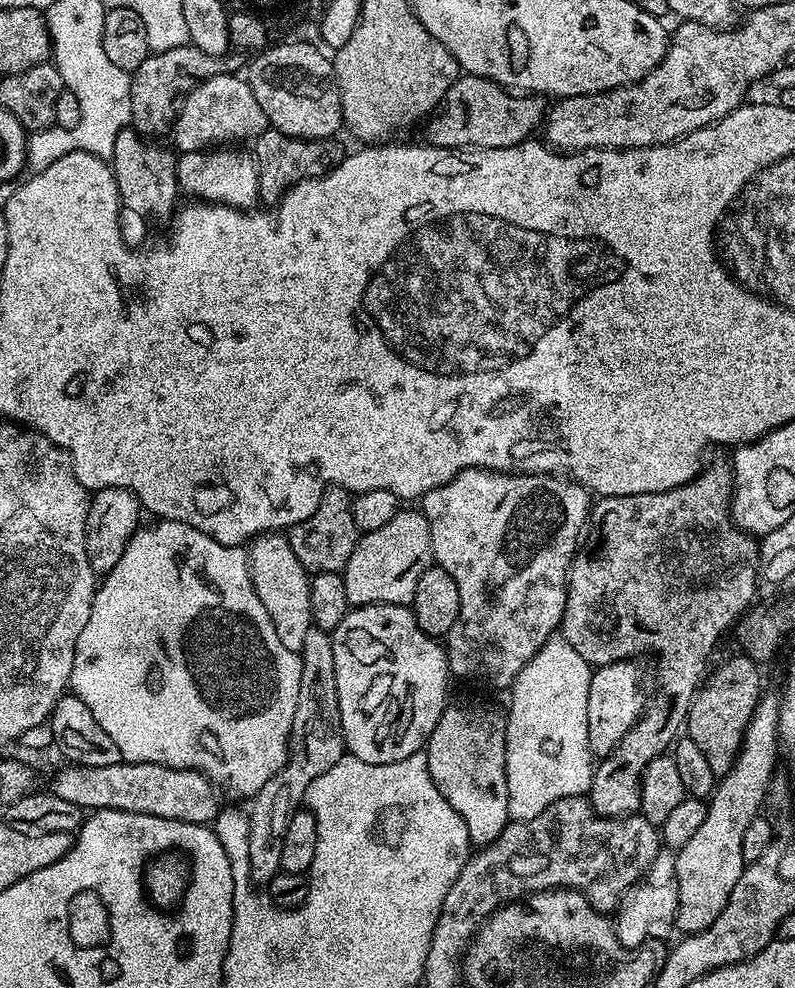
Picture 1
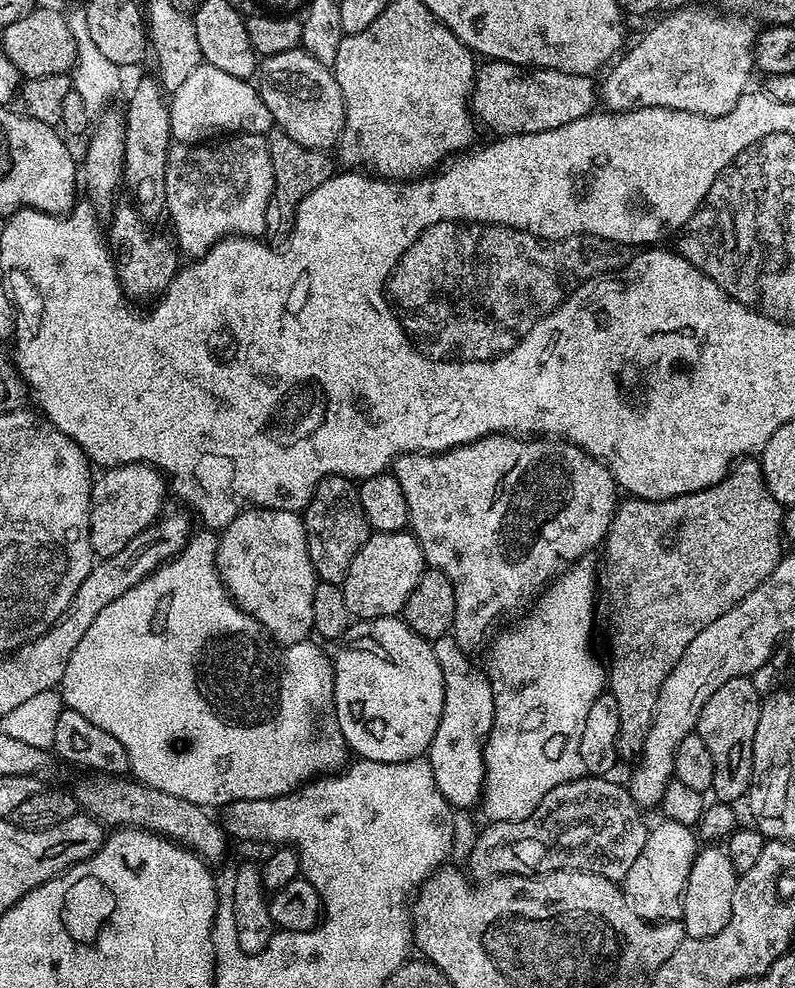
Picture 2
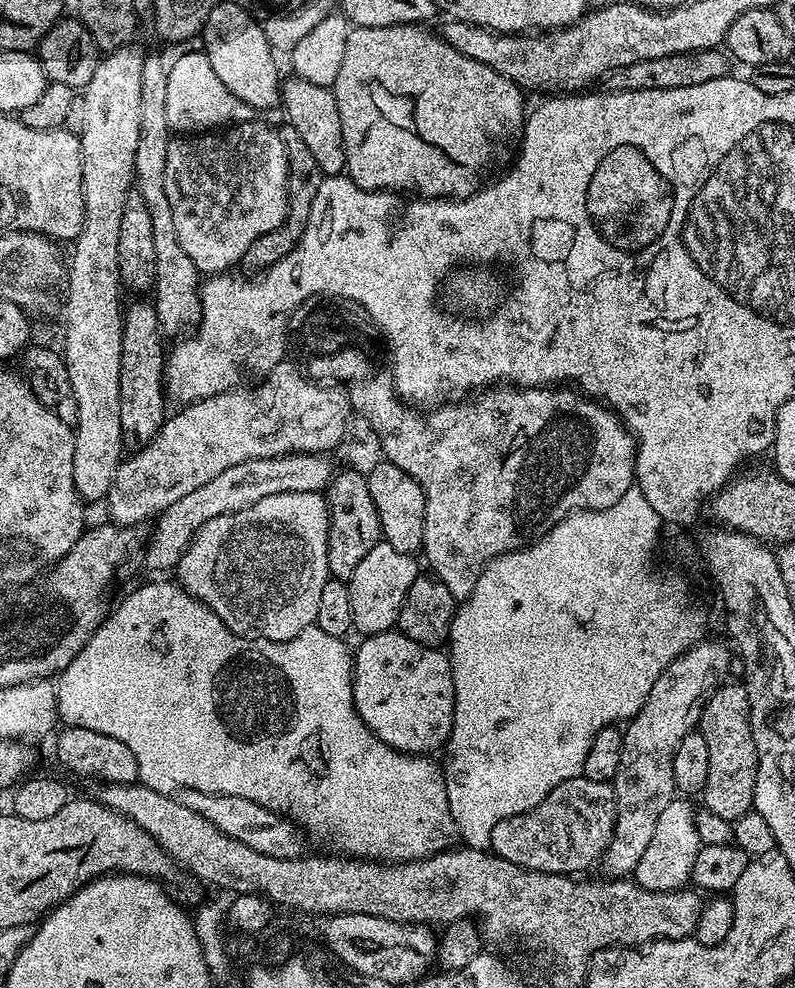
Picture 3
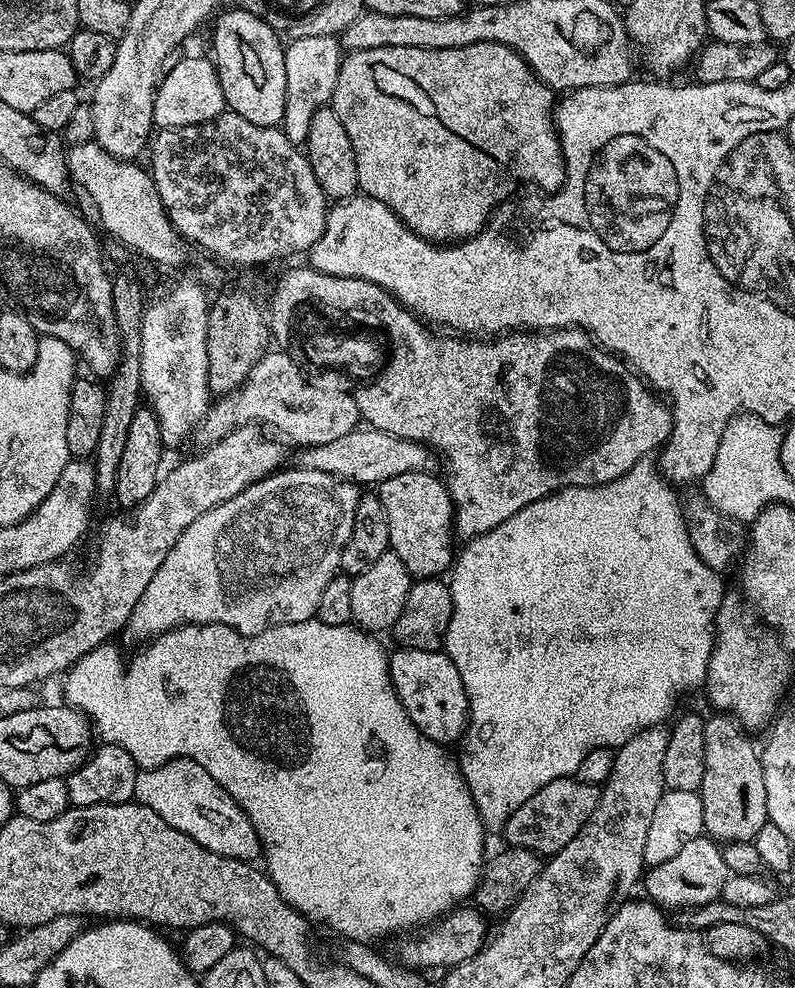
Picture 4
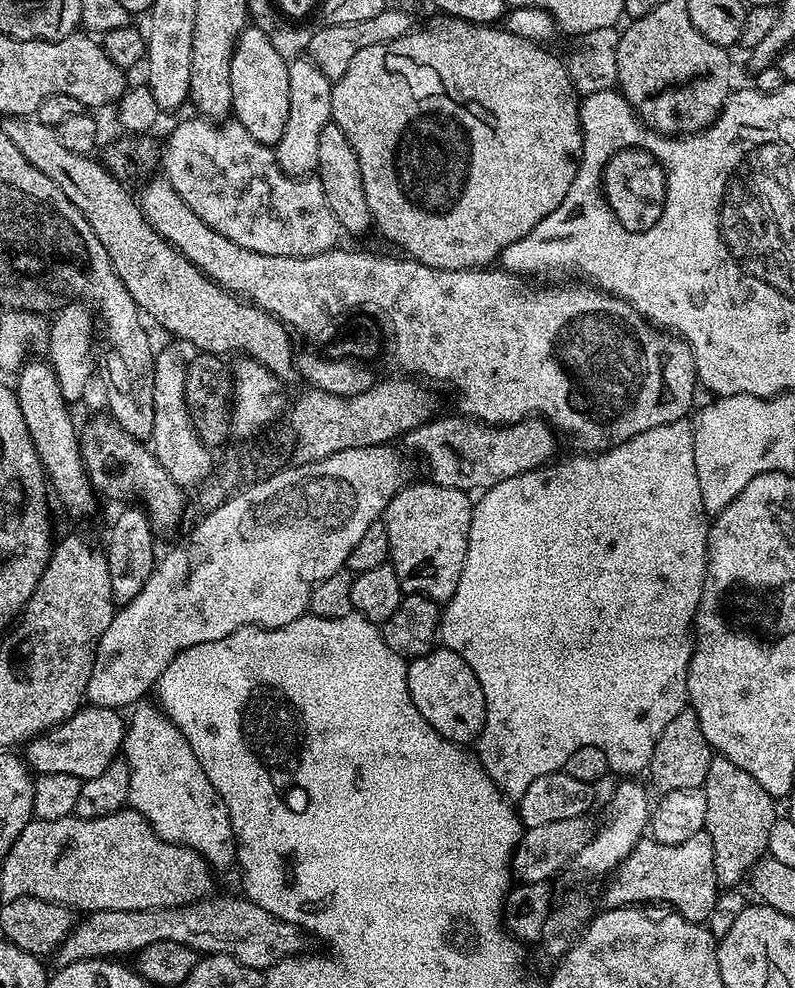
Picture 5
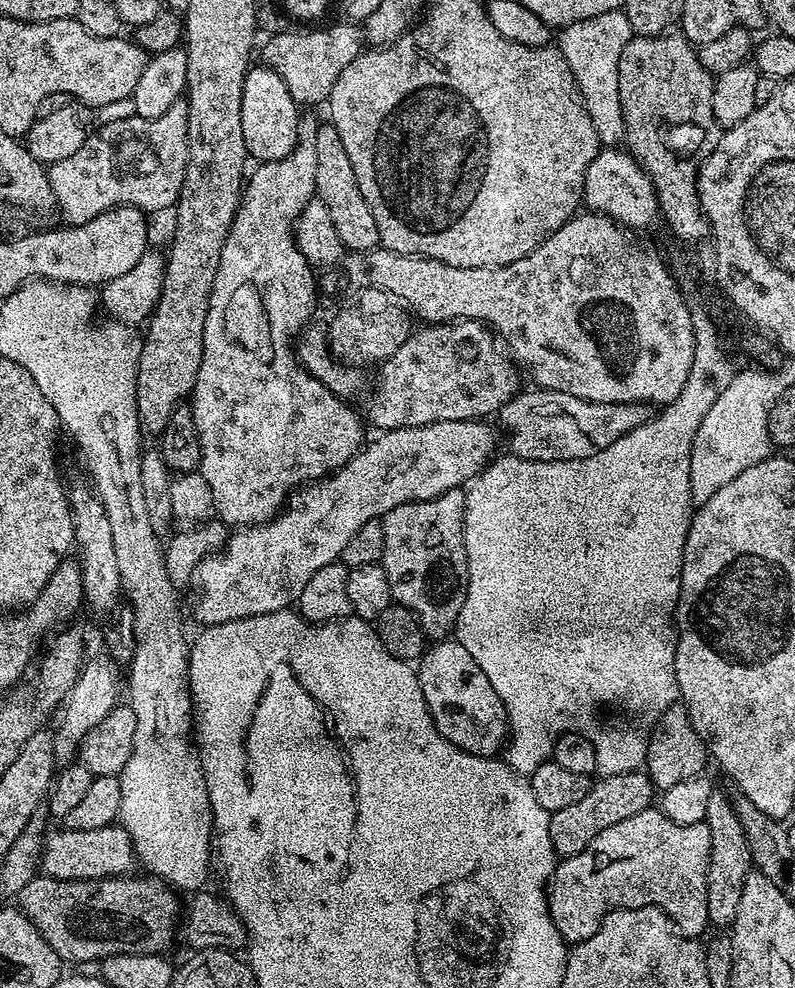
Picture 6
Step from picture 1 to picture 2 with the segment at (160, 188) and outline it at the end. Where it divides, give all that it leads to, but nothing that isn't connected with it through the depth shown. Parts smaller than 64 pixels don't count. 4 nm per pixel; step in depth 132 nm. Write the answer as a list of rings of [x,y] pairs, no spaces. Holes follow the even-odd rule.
[[[131,202],[117,203],[110,214],[112,226],[106,230],[106,243],[112,253],[116,266],[116,277],[124,295],[129,301],[155,301],[167,292],[170,282],[176,276],[182,264],[182,256],[171,235],[163,236],[160,232],[147,232],[145,221],[140,219],[140,212]]]

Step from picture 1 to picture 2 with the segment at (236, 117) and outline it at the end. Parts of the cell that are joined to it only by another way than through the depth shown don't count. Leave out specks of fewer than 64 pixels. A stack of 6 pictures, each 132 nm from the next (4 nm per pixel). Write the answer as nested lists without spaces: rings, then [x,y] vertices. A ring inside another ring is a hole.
[[[203,63],[182,81],[182,86],[170,94],[168,117],[172,138],[178,144],[202,144],[225,134],[259,132],[266,134],[274,126],[266,102],[262,102],[260,89],[251,79],[234,78],[218,66]]]

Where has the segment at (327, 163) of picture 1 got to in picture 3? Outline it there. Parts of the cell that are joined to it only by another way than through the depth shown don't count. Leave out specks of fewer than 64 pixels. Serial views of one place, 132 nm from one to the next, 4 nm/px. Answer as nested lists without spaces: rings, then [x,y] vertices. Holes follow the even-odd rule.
[[[284,126],[279,129],[282,142],[286,146],[286,158],[288,159],[288,217],[278,226],[278,230],[270,230],[270,234],[262,234],[262,238],[256,239],[250,250],[246,250],[242,261],[243,267],[257,268],[263,270],[277,264],[302,238],[302,234],[308,225],[310,210],[314,206],[314,198],[318,198],[318,186],[322,186],[325,174],[318,166],[318,161],[314,159],[314,154],[310,154],[310,149],[306,147],[306,142],[298,138],[298,130],[291,126]]]

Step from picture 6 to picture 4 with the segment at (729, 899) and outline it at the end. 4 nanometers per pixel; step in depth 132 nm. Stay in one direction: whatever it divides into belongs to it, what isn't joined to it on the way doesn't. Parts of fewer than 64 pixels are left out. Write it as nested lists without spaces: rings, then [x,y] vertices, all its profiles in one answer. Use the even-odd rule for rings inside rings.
[[[712,714],[704,721],[706,770],[702,774],[700,797],[704,832],[724,844],[755,841],[758,830],[769,823],[766,810],[766,778],[758,744],[751,740],[735,716]]]

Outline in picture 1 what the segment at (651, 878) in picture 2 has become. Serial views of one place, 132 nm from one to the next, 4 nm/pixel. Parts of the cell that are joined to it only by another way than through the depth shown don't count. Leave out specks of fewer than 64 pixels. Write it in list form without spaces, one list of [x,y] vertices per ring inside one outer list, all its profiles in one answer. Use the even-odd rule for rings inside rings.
[[[661,850],[642,879],[624,893],[614,916],[616,936],[628,948],[647,945],[648,940],[664,940],[676,928],[678,910],[678,882],[676,881],[676,857],[671,851]]]

